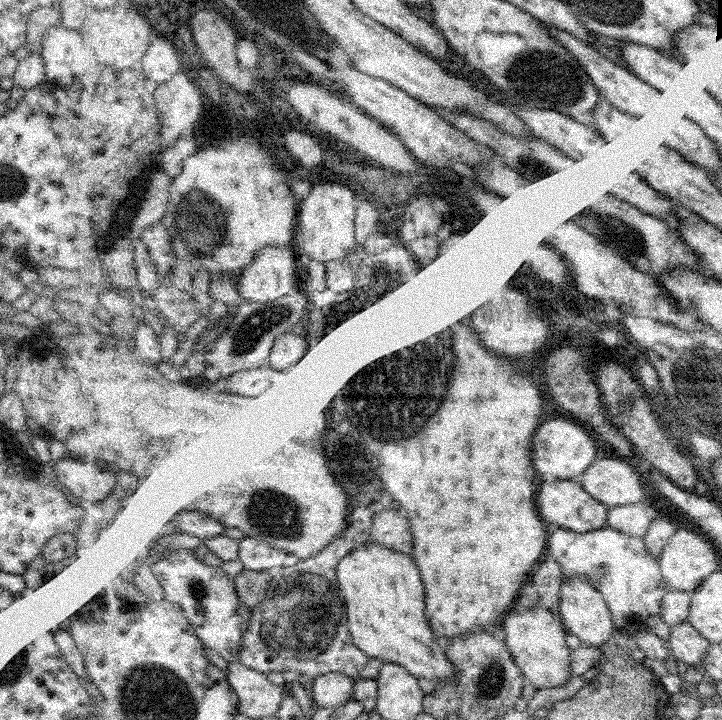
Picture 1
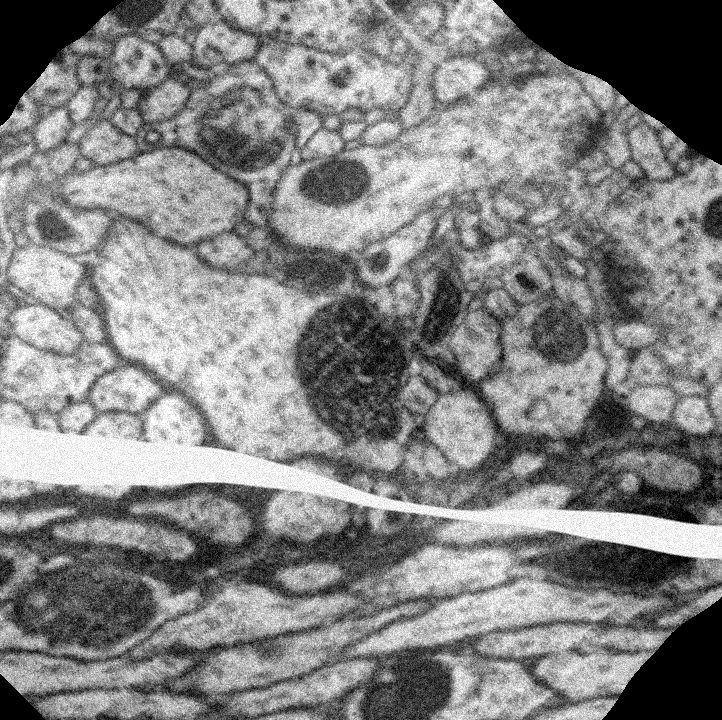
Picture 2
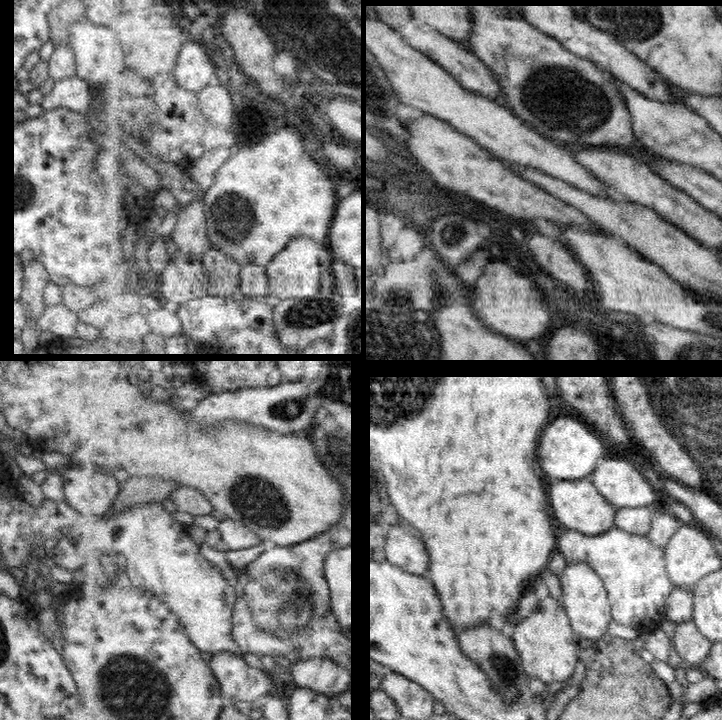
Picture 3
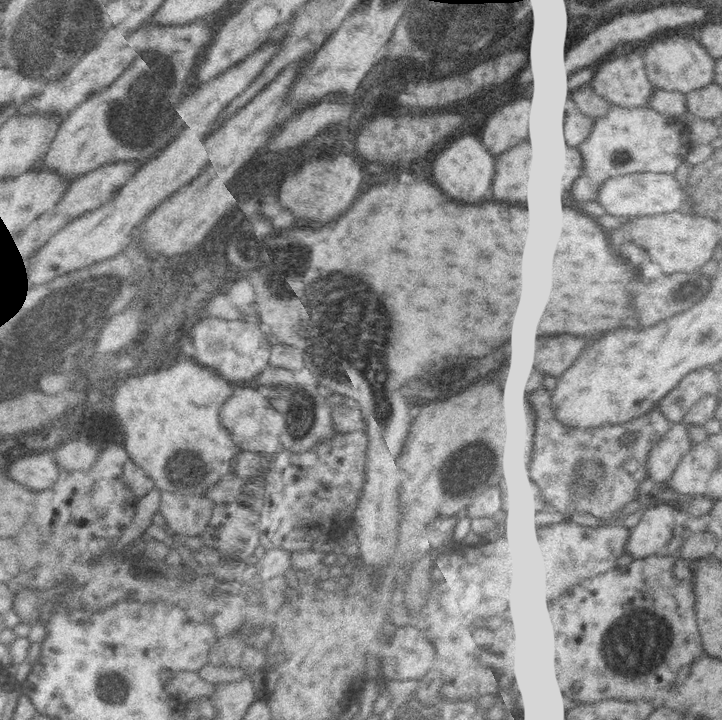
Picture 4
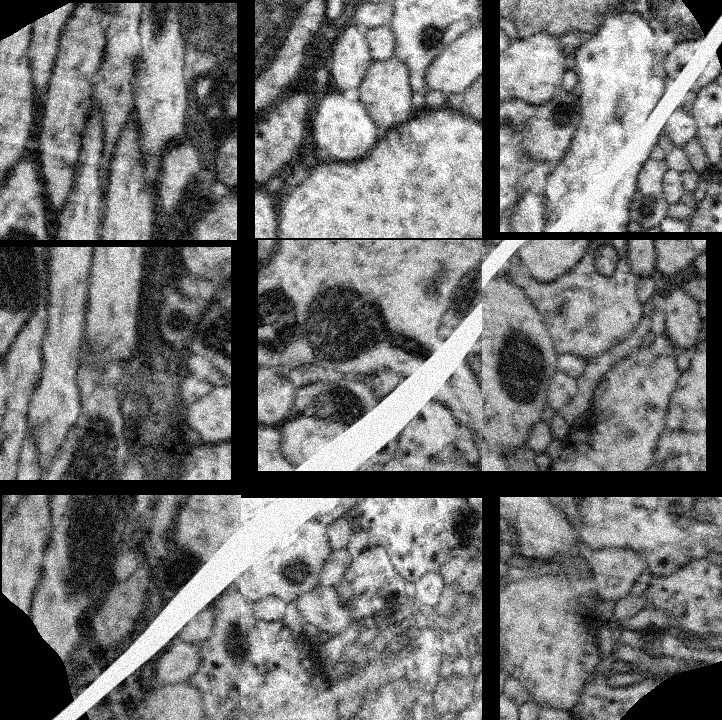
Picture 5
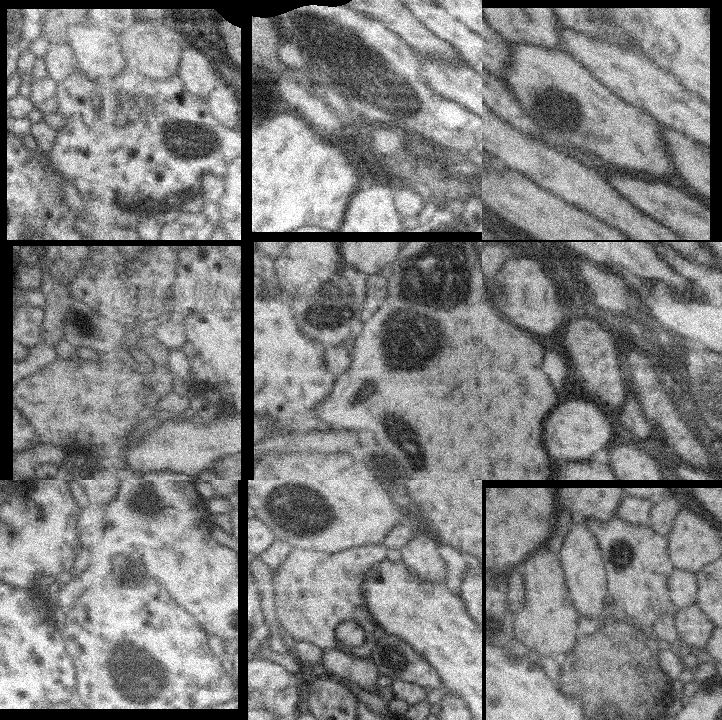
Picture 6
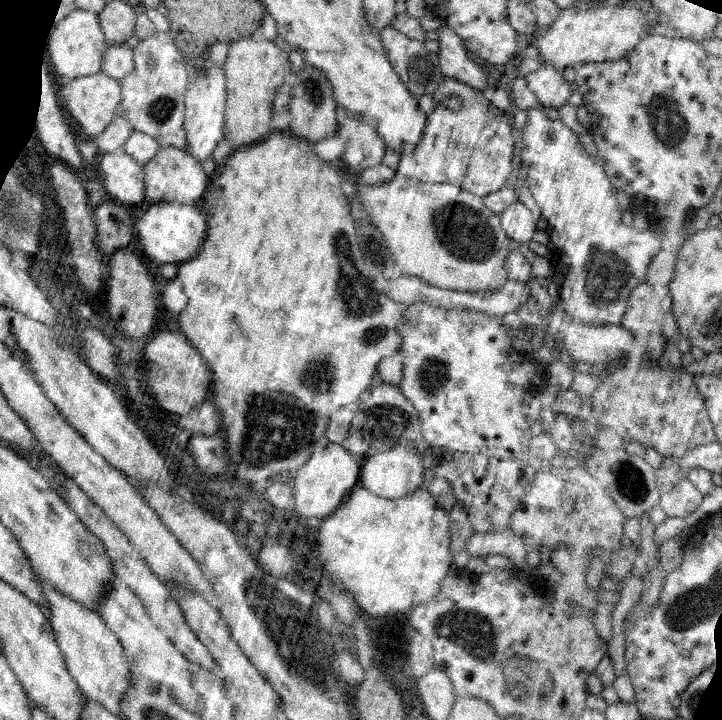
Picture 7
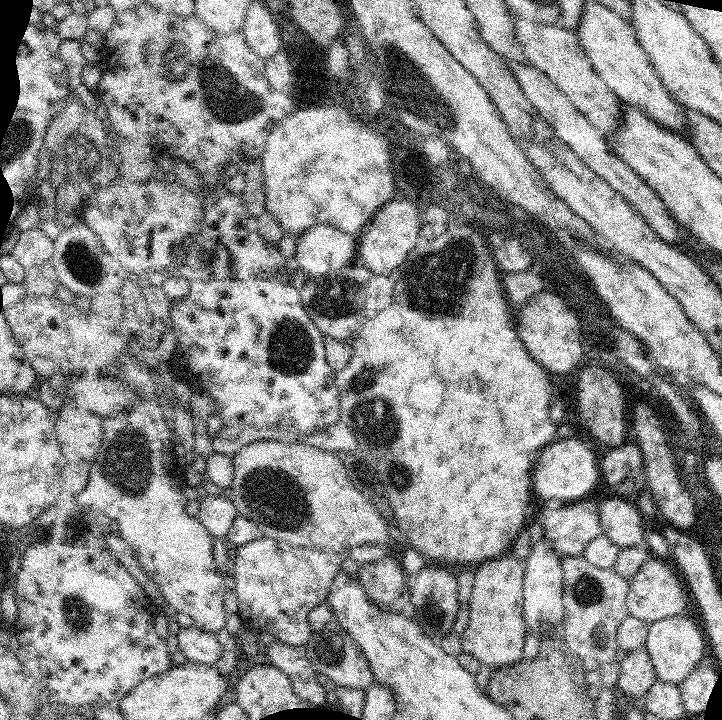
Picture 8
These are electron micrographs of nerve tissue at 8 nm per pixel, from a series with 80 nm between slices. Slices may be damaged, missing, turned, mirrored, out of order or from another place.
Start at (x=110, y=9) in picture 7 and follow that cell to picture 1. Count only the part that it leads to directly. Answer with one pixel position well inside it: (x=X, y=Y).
(x=691, y=646)

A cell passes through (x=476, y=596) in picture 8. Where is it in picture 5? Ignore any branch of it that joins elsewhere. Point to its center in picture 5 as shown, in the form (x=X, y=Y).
(x=531, y=68)

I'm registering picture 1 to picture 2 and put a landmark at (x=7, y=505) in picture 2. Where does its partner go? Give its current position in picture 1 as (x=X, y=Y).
(x=709, y=535)

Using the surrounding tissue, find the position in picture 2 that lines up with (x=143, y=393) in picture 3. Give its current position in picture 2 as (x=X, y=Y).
(x=488, y=178)

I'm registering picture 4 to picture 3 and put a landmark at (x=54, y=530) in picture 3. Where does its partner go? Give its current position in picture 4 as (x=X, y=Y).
(x=437, y=699)

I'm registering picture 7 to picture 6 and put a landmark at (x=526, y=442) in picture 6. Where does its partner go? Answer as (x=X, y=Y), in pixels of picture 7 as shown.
(x=226, y=235)

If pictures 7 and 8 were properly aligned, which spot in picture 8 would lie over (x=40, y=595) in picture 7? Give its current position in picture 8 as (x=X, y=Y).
(x=661, y=98)

